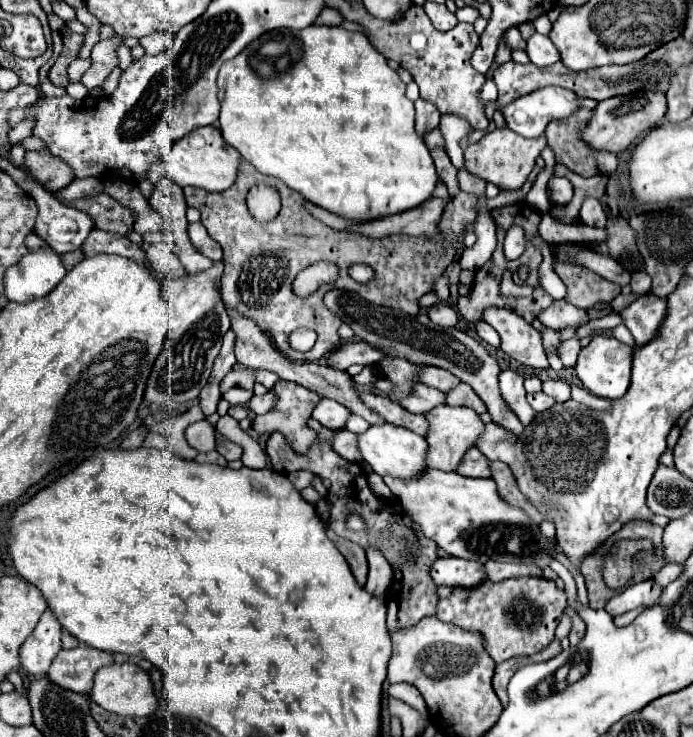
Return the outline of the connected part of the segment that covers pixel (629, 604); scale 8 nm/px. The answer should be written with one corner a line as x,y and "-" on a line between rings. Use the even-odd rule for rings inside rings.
647,580
641,584
629,586
623,594
609,600
605,610
611,616
619,616
619,614
625,614
625,612
641,608
641,606
651,608
651,606
657,606
657,602
661,602
661,594
663,594
663,588
657,582

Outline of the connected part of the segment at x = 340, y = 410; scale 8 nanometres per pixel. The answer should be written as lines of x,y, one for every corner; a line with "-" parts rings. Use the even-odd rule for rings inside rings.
323,398
313,410
313,418
327,428
345,428
349,416
351,416
351,410
331,398

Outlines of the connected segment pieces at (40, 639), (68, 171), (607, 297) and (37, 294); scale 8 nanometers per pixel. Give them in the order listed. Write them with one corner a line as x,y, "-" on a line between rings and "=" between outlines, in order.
45,610
37,628
31,632
31,636
23,642
19,656
21,656
21,668
29,676
45,674
61,650
61,626
53,614
53,610
=
35,150
25,154
25,168
49,190
61,190
75,178
73,168
49,150
=
557,264
555,272
567,286
565,300
583,310
587,310
599,302
611,302
621,292
621,288
617,284
601,278
599,274
595,274
591,270
579,268
579,266
=
51,248
29,252
5,272
5,296
11,302
27,304
47,296
65,276
59,254

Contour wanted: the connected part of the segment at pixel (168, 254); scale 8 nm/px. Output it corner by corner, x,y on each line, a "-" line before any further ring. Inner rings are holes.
143,244
143,250
145,250
153,270
163,274
165,278
177,280
177,278
187,276
185,268
181,266
181,260
165,244

